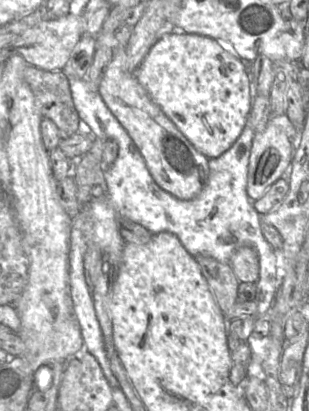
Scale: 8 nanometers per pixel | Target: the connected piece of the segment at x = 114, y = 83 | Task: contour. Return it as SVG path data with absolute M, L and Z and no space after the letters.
M125 46L114 50L97 92L107 108L118 120L143 157L156 184L180 200L190 200L200 194L207 183L208 158L198 152L175 124L151 99L133 73L125 69Z

